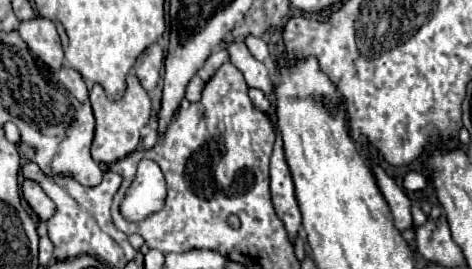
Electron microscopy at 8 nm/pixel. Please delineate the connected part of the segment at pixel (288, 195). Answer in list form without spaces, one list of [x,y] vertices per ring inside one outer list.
[[[277,132],[275,150],[271,156],[271,200],[273,200],[277,216],[283,220],[287,228],[289,238],[293,240],[301,228],[301,214],[299,214],[299,206],[293,194],[293,180],[291,180],[289,166],[285,162],[283,142],[281,142],[279,132]]]

